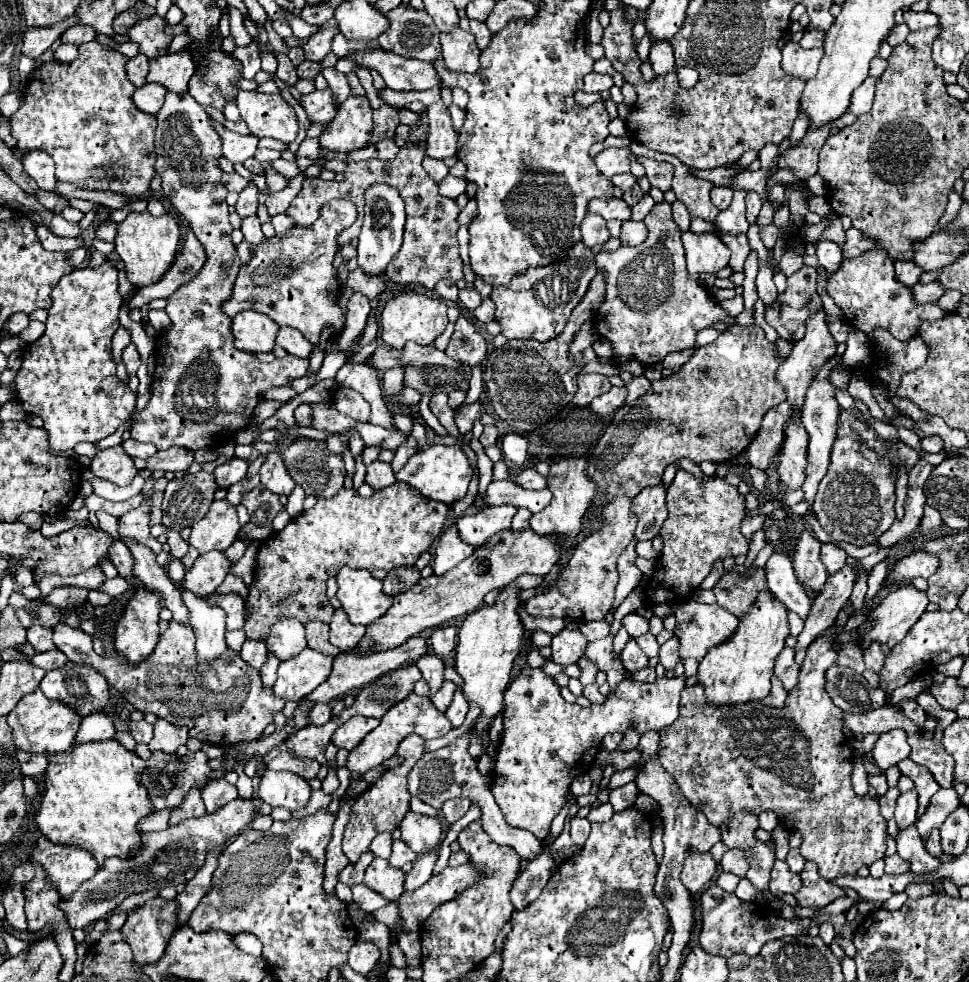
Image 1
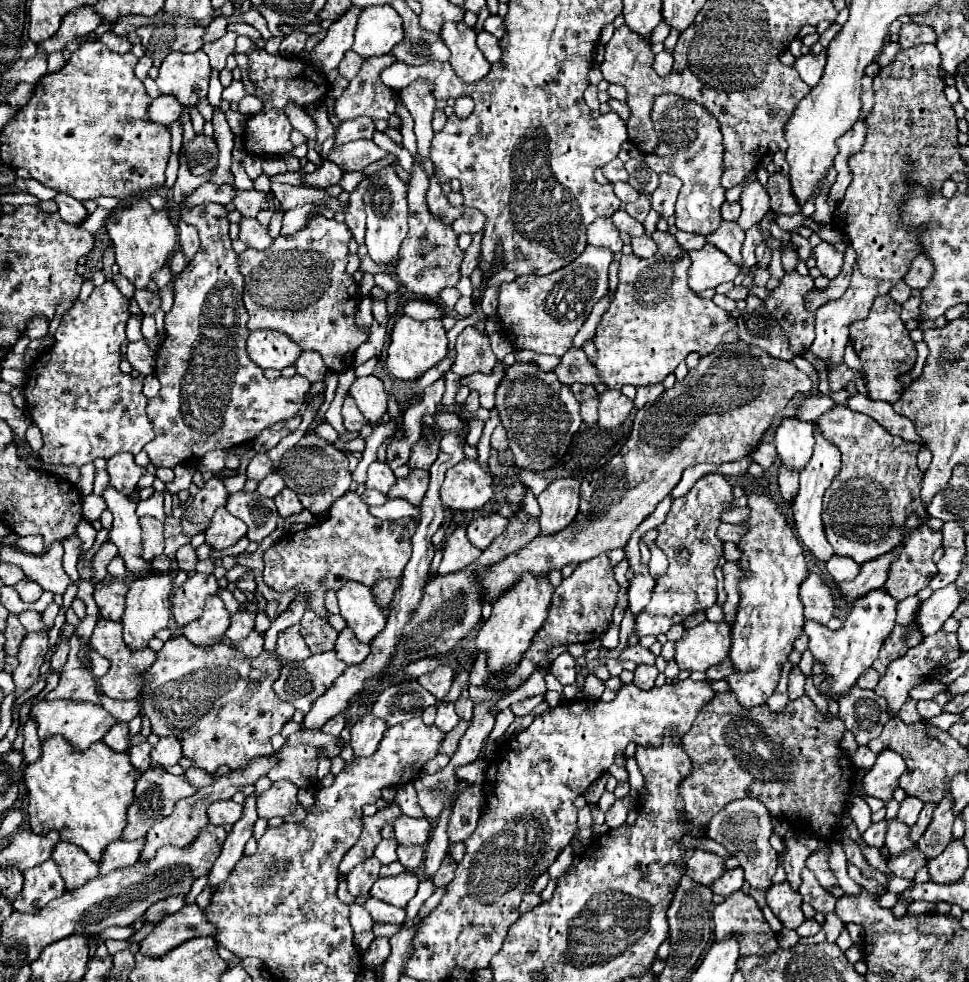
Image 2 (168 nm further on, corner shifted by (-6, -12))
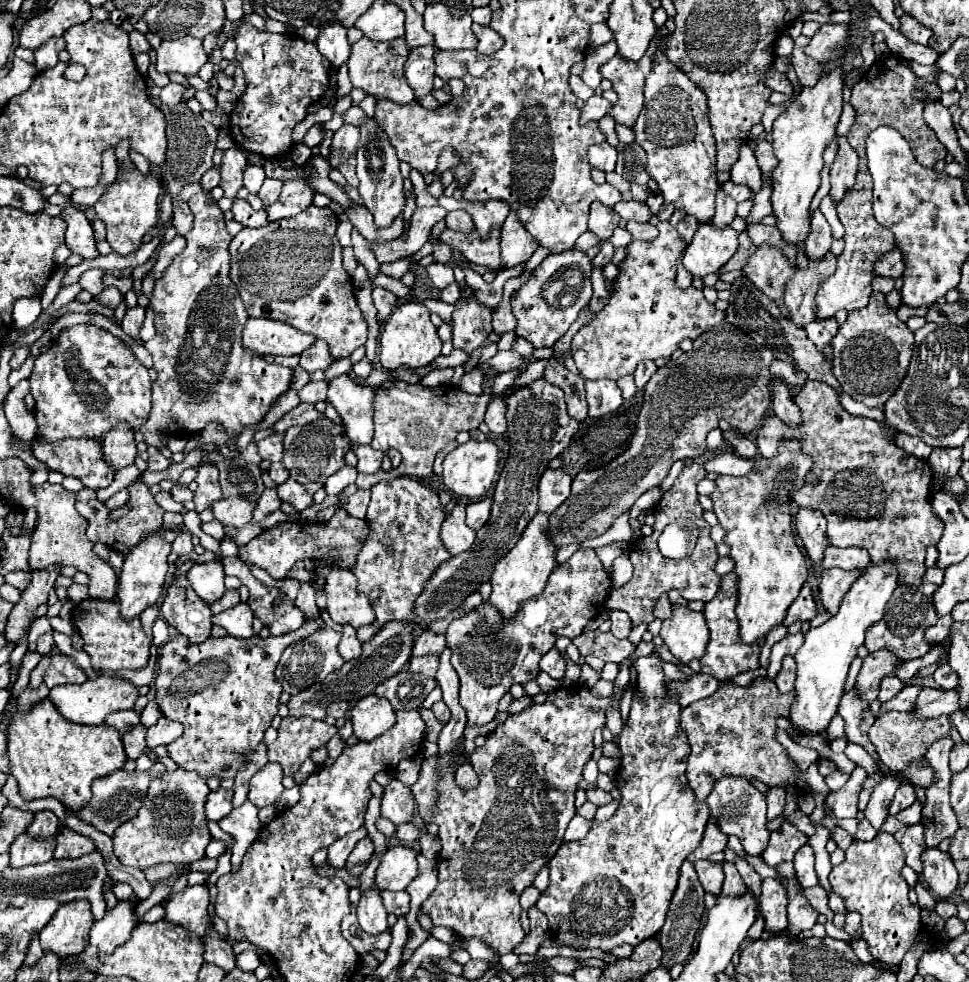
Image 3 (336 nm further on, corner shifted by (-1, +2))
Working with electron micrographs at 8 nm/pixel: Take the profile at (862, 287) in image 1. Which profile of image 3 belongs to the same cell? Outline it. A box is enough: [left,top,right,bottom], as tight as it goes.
[833,293,913,407]

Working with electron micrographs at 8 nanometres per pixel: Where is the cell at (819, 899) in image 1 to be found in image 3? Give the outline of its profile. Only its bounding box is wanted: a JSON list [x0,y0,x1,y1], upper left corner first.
[793,845,819,889]

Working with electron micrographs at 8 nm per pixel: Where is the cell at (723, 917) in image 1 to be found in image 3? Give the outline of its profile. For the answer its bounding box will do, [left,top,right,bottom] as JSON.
[721,863,747,897]

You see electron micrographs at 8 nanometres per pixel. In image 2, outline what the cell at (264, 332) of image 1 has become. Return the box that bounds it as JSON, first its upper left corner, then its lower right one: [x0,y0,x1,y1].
[248,329,302,371]

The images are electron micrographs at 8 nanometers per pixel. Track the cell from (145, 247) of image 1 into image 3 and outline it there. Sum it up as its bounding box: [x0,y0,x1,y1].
[93,169,163,255]

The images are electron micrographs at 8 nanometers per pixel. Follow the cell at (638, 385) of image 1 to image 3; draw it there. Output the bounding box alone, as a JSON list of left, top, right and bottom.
[633,361,657,389]

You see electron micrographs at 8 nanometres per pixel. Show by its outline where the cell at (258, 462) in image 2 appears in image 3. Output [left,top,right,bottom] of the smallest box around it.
[257,435,283,461]

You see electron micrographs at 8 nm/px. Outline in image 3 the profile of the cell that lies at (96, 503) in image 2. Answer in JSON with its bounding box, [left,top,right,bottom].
[95,464,141,501]

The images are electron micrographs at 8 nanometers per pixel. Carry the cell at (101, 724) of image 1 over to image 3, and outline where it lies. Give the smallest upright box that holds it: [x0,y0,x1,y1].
[105,709,139,735]

